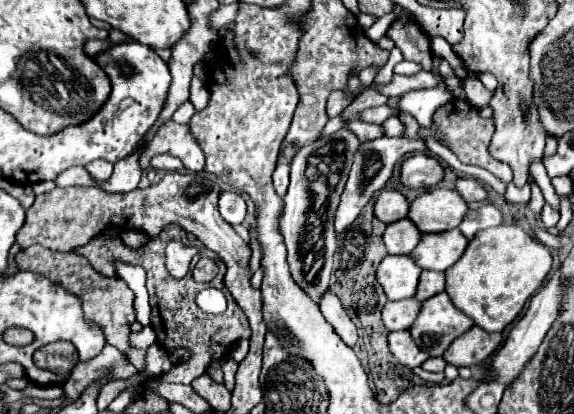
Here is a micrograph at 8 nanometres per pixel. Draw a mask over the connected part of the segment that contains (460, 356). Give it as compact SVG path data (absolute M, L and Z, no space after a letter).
M474 325L448 347L444 359L454 367L478 365L486 361L494 353L494 349L498 349L500 341L500 333L486 333L484 329Z

